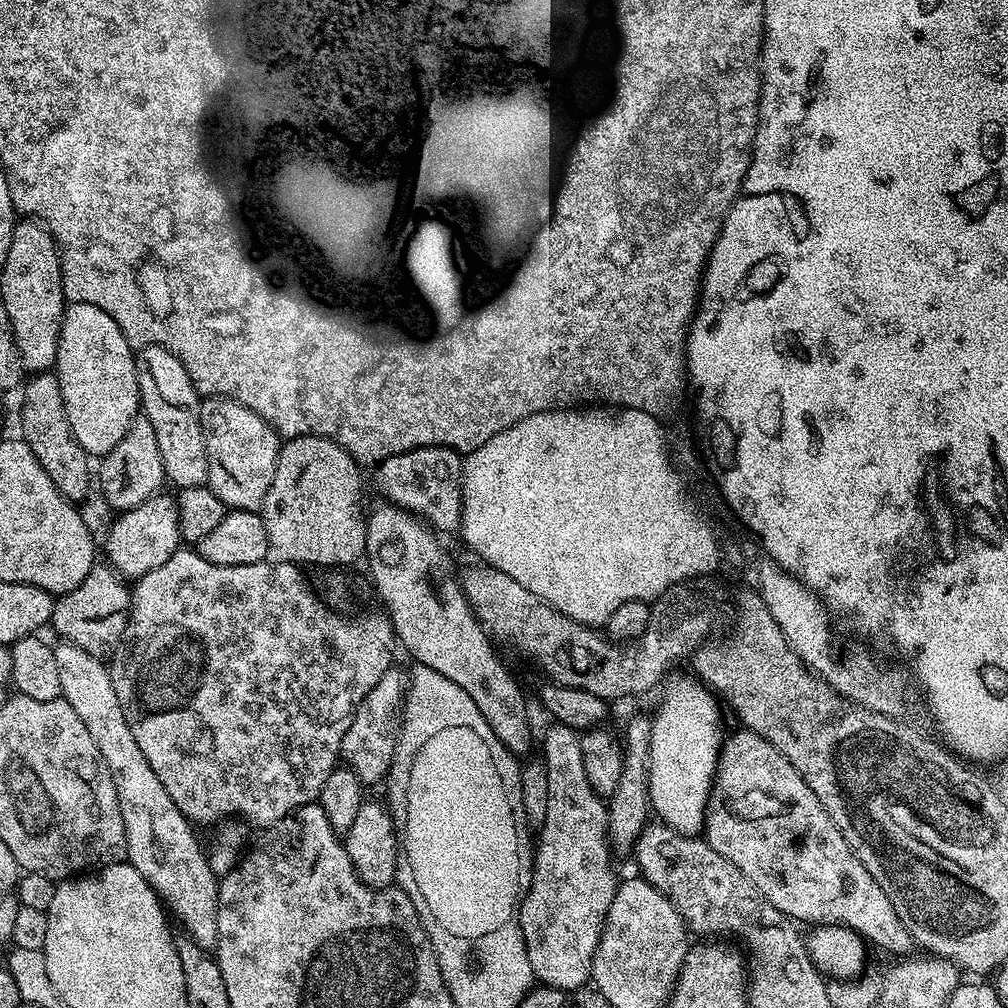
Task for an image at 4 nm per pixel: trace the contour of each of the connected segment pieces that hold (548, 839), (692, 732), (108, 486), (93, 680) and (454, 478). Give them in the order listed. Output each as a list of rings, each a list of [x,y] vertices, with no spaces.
[[[573,738],[569,744],[556,744],[552,748],[552,752],[556,756],[547,757],[548,775],[550,776],[550,802],[546,806],[546,818],[544,823],[539,825],[540,844],[535,845],[534,859],[532,860],[532,885],[529,886],[528,892],[524,895],[523,901],[520,903],[520,912],[517,916],[517,924],[522,930],[523,944],[526,946],[526,954],[532,967],[533,977],[541,985],[549,988],[558,988],[565,993],[572,994],[575,988],[580,988],[585,983],[589,983],[592,974],[592,956],[598,950],[598,942],[600,935],[604,929],[604,919],[610,910],[610,902],[614,902],[614,894],[616,893],[616,885],[618,876],[612,873],[612,868],[608,865],[608,852],[610,853],[610,843],[608,838],[608,812],[605,801],[597,796],[596,792],[590,786],[590,782],[586,782],[586,770],[582,770],[582,762],[580,761],[580,741]]]
[[[688,676],[665,679],[662,684],[664,697],[660,709],[651,717],[649,758],[648,758],[648,802],[653,813],[683,836],[697,835],[703,829],[704,817],[708,810],[708,799],[712,796],[712,782],[716,778],[716,763],[720,757],[720,745],[726,739],[724,720],[720,717],[721,701],[715,692],[705,688],[699,680]]]
[[[137,414],[134,422],[130,422],[130,430],[122,437],[122,442],[114,446],[99,461],[100,492],[110,507],[116,508],[117,513],[128,512],[132,508],[142,506],[151,496],[165,487],[162,453],[158,450],[158,438],[154,435],[154,426],[143,414]]]
[[[67,642],[57,643],[54,647],[54,659],[58,665],[58,675],[62,681],[62,698],[74,706],[78,718],[85,724],[90,738],[94,738],[94,746],[98,746],[98,754],[102,754],[102,762],[106,762],[106,770],[110,770],[110,778],[114,782],[114,790],[118,794],[118,810],[122,810],[122,822],[126,830],[127,863],[142,874],[148,885],[156,891],[160,903],[180,923],[179,927],[188,933],[198,946],[209,950],[215,949],[218,938],[218,878],[213,875],[209,866],[202,840],[195,836],[193,825],[174,806],[174,798],[166,794],[166,786],[158,782],[158,774],[150,770],[150,762],[146,762],[146,754],[138,746],[134,734],[130,731],[130,722],[126,722],[126,714],[122,714],[122,702],[118,702],[118,694],[114,694],[114,682],[109,665],[103,659],[86,650],[82,646],[74,646]]]
[[[442,446],[415,448],[402,454],[394,454],[383,460],[375,469],[376,484],[388,492],[391,503],[404,508],[413,516],[420,517],[437,533],[455,533],[462,518],[462,486],[464,466],[461,453]]]

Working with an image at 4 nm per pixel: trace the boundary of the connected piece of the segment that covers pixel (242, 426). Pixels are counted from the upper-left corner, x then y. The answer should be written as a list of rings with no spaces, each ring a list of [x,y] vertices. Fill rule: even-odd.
[[[210,396],[201,399],[200,425],[208,455],[207,488],[224,503],[225,509],[241,512],[257,511],[266,498],[266,490],[270,490],[270,482],[274,482],[281,437],[258,413],[244,404],[239,404],[237,400],[229,400],[227,396]]]

